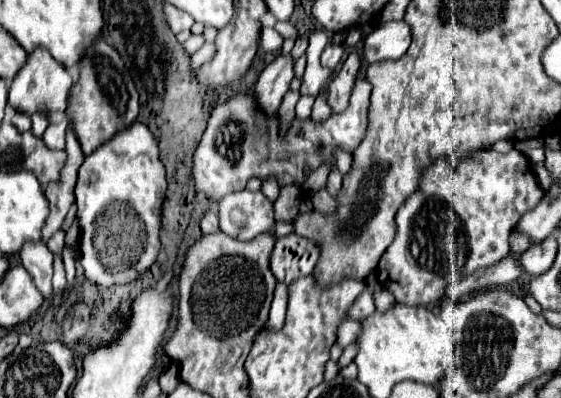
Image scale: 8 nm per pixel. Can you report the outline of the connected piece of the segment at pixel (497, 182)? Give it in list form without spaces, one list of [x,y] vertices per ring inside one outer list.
[[[495,150],[477,152],[465,158],[457,170],[449,166],[449,160],[439,158],[429,170],[423,172],[423,182],[415,194],[411,194],[397,212],[397,234],[393,244],[381,256],[375,276],[379,284],[393,292],[397,302],[409,306],[425,306],[439,302],[449,284],[461,282],[465,276],[479,268],[493,266],[509,256],[509,236],[517,226],[519,218],[533,210],[545,196],[539,182],[535,182],[535,172],[527,160],[517,150],[509,154],[499,154]]]

